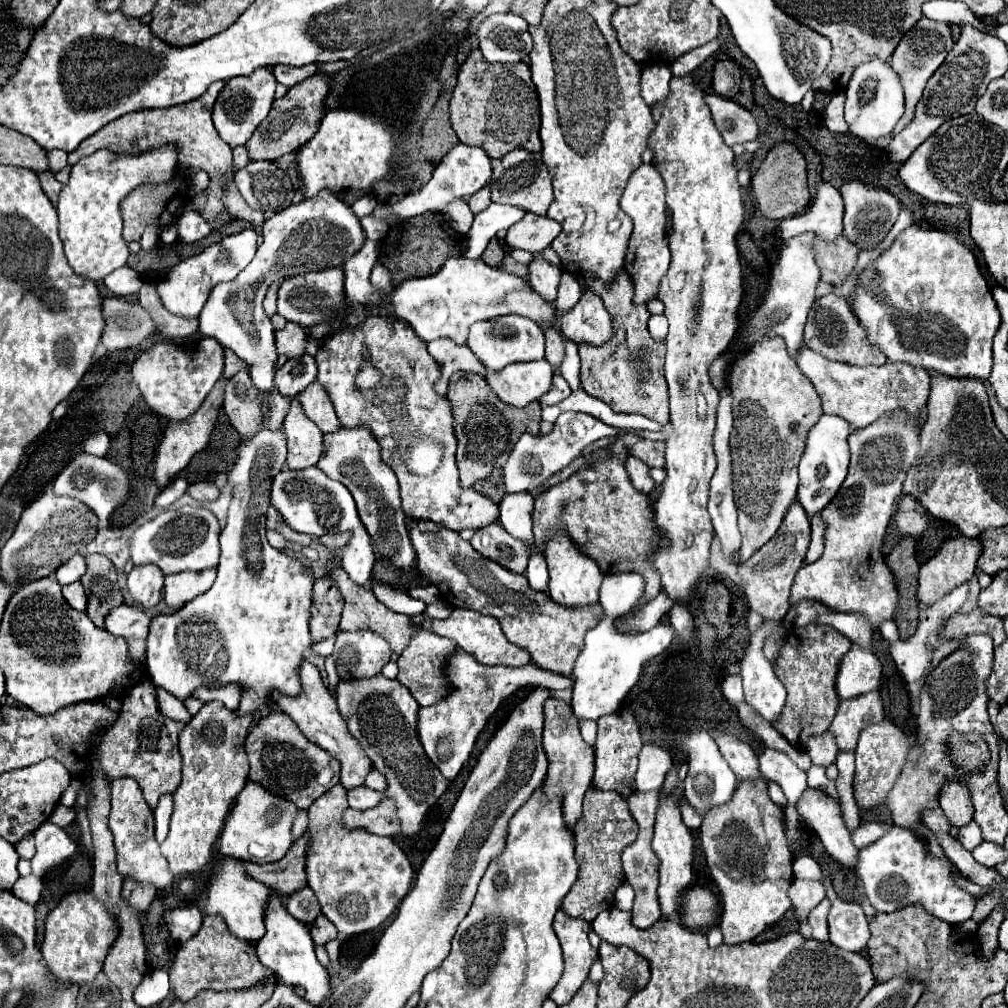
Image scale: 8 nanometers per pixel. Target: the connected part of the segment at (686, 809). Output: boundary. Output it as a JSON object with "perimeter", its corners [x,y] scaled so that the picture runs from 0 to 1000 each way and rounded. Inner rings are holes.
{"perimeter":[[[679,791],[675,793],[673,801],[675,801],[675,807],[677,807],[679,818],[685,820],[685,822],[692,822],[694,816],[696,816],[696,809],[692,809],[692,805],[690,805],[688,801],[685,801],[685,797],[683,797]]]}

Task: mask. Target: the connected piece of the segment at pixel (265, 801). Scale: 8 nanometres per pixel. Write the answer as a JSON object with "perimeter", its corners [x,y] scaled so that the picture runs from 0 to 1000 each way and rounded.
{"perimeter":[[[246,775],[236,789],[232,803],[228,805],[228,811],[224,813],[222,824],[218,828],[218,846],[252,856],[270,856],[280,852],[292,836],[290,818],[294,807],[296,801],[292,797],[286,797],[286,793],[268,787],[258,777]]]}

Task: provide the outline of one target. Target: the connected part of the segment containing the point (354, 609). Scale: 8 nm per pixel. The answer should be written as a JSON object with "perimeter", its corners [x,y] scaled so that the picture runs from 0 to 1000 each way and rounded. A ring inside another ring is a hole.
{"perimeter":[[[333,564],[331,570],[329,570],[329,574],[333,576],[333,580],[335,580],[335,584],[337,584],[339,592],[341,592],[341,606],[339,606],[337,624],[339,624],[339,626],[367,624],[367,626],[379,630],[379,632],[387,638],[389,646],[397,650],[397,648],[405,642],[407,634],[409,634],[411,628],[417,624],[417,620],[409,618],[407,612],[403,612],[403,610],[399,610],[399,608],[387,606],[383,600],[379,600],[379,598],[371,592],[371,588],[369,588],[365,582],[355,582],[349,574],[345,574],[345,570],[343,570],[339,564]]]}

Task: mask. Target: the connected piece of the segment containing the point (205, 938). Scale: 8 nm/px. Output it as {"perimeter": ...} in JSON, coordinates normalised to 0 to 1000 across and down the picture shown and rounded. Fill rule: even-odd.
{"perimeter":[[[202,910],[198,924],[190,932],[181,936],[173,949],[173,957],[169,961],[169,981],[179,989],[179,993],[187,993],[200,981],[212,981],[212,983],[242,981],[242,979],[250,979],[252,975],[268,967],[272,965],[264,963],[264,959],[256,955],[250,936],[238,934],[232,928],[228,928],[220,912]]]}

